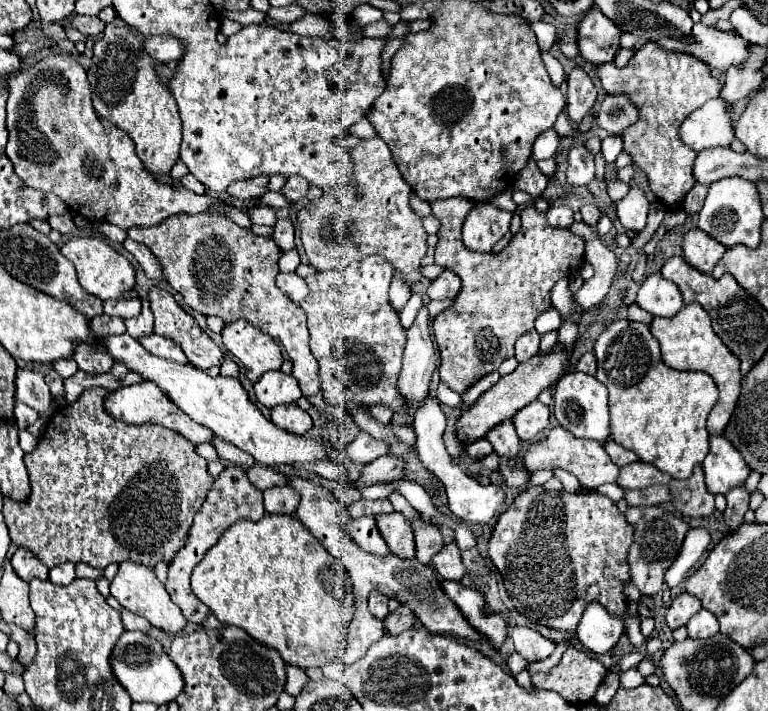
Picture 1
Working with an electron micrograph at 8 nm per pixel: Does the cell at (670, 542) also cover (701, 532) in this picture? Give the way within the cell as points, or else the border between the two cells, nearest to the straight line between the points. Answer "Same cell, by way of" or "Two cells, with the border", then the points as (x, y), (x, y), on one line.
Two cells, with the border (666, 587), (665, 573), (668, 572), (669, 567), (676, 561), (678, 554), (681, 552), (687, 531), (690, 528)

